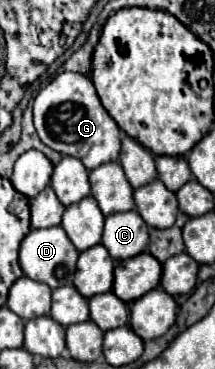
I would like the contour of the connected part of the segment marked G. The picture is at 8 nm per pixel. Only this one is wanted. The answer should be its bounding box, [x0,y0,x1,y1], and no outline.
[34,72,122,170]

